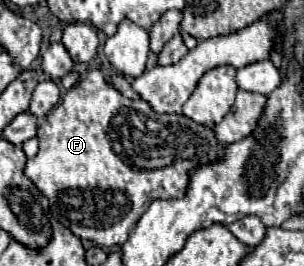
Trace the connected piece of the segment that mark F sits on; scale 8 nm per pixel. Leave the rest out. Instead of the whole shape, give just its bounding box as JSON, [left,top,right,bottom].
[25,69,225,247]

